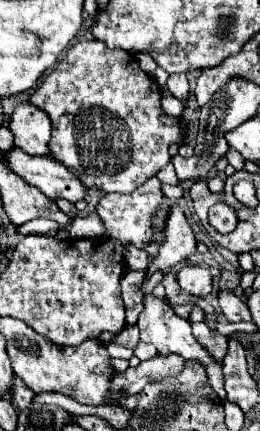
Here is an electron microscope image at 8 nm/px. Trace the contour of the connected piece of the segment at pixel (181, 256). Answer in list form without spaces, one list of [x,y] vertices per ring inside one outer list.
[[[174,213],[168,217],[166,241],[160,247],[160,255],[148,267],[148,276],[152,275],[156,269],[170,269],[186,261],[194,253],[196,253],[194,233],[188,227],[186,217],[182,213]]]

